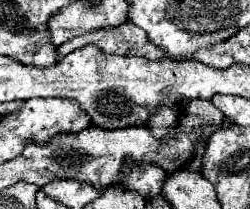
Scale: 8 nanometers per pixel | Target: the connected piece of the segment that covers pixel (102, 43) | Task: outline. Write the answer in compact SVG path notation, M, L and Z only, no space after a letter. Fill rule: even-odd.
M127 22L119 28L113 28L113 30L95 30L95 32L83 34L79 38L73 38L57 48L59 58L67 56L67 52L73 52L85 44L95 44L99 50L103 50L107 54L119 54L119 56L137 54L147 60L163 58L163 52L147 40L147 34L141 28L135 28L135 24L131 24L131 22Z

